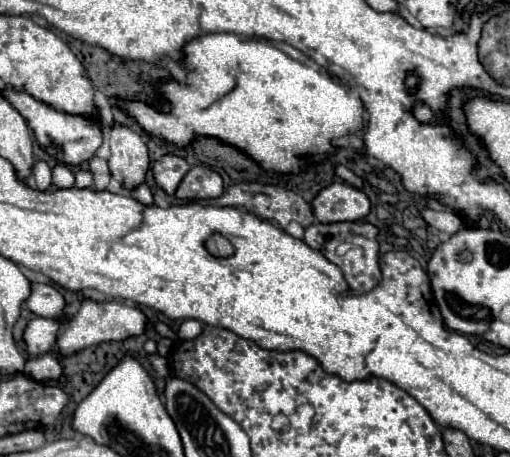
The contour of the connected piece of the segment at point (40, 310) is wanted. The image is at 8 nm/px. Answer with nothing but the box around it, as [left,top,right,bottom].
[25,284,65,318]

